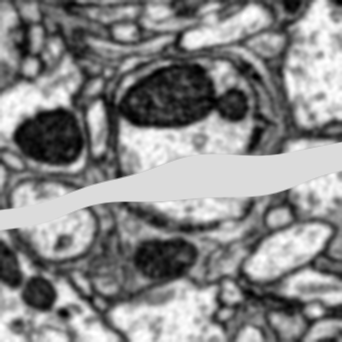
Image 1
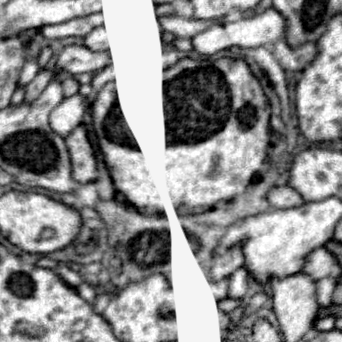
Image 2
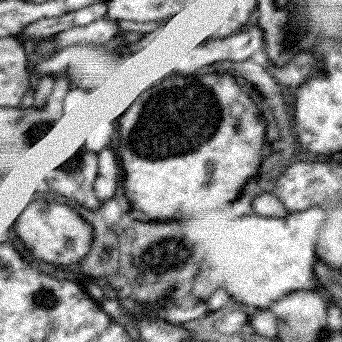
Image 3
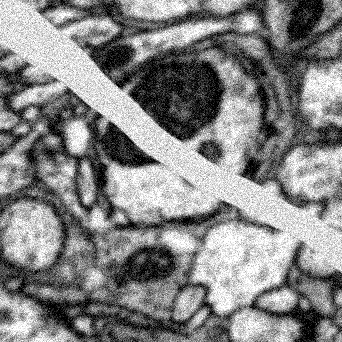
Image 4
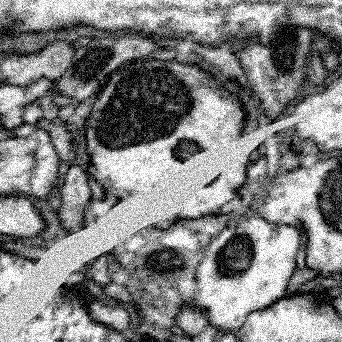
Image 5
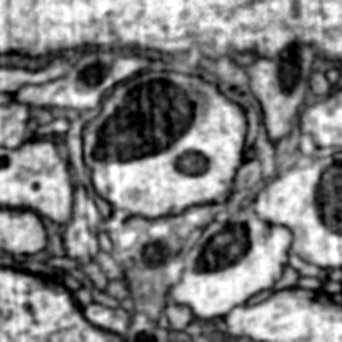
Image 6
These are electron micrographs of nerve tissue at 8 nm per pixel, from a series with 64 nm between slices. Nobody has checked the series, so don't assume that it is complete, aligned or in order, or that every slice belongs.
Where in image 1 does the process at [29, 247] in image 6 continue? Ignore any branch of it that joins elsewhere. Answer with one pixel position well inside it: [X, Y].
[56, 229]

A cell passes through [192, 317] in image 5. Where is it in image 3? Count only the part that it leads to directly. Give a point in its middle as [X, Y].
[211, 277]

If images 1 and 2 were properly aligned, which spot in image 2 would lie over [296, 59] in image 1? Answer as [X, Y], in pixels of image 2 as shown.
[313, 69]

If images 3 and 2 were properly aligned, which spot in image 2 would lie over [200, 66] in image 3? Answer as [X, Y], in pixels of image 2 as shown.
[214, 50]

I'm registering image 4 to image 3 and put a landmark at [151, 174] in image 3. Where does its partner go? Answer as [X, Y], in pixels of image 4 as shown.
[133, 176]

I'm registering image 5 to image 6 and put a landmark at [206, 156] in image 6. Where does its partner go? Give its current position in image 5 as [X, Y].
[197, 145]

